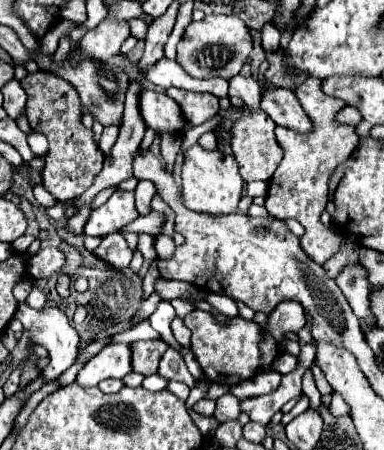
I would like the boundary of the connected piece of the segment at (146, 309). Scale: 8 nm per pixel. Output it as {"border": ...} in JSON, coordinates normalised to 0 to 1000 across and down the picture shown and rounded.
{"border":[[[398,651],[383,669],[372,669],[372,673],[367,673],[367,682],[362,682],[362,687],[357,687],[357,696],[341,704],[341,713],[367,718],[378,704],[388,704],[388,700],[409,687],[409,673],[414,673],[414,669],[419,669],[419,660],[414,660],[409,651]]]}

